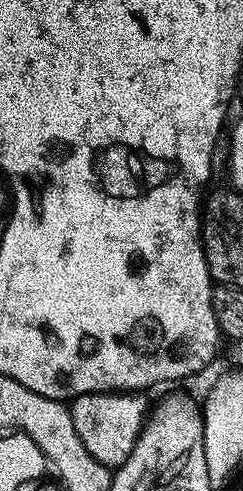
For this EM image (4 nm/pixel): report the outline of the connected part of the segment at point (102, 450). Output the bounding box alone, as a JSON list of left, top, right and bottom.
[68,392,147,470]

